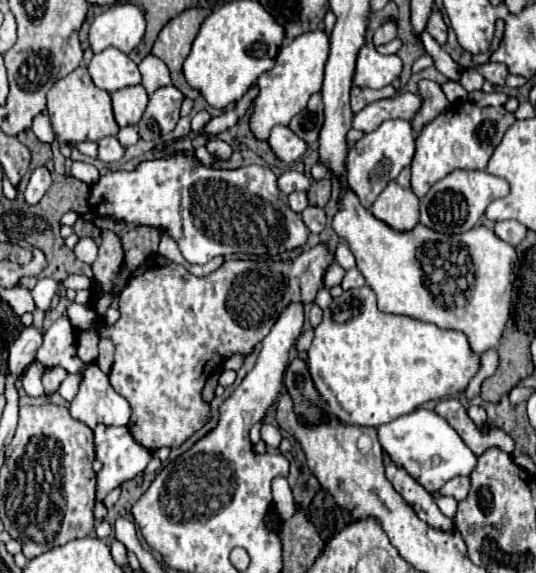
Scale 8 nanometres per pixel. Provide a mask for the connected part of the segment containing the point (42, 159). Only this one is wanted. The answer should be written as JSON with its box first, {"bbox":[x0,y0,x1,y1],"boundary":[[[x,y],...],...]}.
{"bbox":[18,129,52,171],"boundary":[[[30,129],[22,131],[18,135],[18,139],[32,151],[32,163],[30,163],[30,171],[44,165],[46,169],[52,169],[52,151],[48,143],[42,143]]]}

